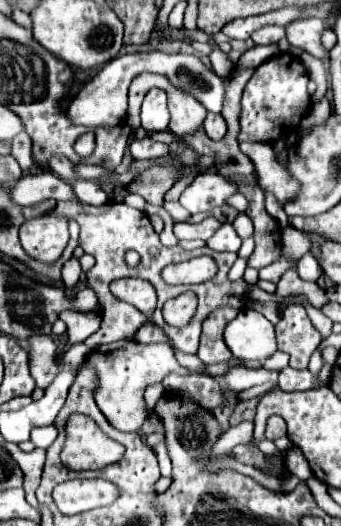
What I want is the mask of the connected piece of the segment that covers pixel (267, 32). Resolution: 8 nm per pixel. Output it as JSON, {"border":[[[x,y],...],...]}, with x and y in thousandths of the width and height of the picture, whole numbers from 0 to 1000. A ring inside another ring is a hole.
{"border":[[[768,51],[739,63],[739,78],[751,86],[798,86],[833,70],[833,51]]]}

